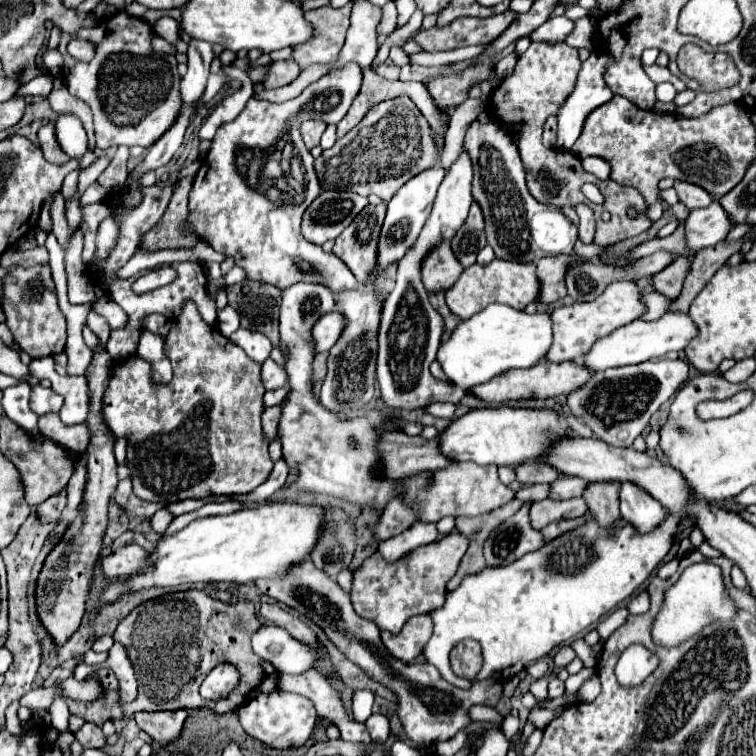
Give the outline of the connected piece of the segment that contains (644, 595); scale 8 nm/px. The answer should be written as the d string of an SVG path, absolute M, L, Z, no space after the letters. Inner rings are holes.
M641 590L641 592L637 594L637 598L633 598L633 600L629 602L627 608L629 608L631 614L647 612L647 610L649 610L649 592L647 592L647 590Z

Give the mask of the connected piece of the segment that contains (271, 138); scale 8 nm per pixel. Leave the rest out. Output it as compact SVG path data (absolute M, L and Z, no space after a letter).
M349 64L343 70L329 72L321 80L309 84L297 98L283 104L273 104L251 96L243 112L235 120L219 126L211 142L211 150L195 176L193 190L189 196L187 220L193 224L193 230L201 240L211 244L217 252L233 256L235 264L245 270L249 280L267 282L279 288L289 288L297 282L313 282L329 286L333 294L339 294L341 290L359 288L351 270L335 254L323 252L321 246L309 244L299 234L299 224L305 208L321 194L321 186L313 170L313 156L309 154L301 138L299 130L301 122L305 120L321 120L325 124L341 122L353 98L359 94L359 86L361 86L361 68L357 64Z

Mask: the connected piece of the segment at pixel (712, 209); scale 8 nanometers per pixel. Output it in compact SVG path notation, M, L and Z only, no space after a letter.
M713 200L707 208L691 210L685 222L685 236L687 246L695 252L713 246L727 238L731 232L733 222L729 214L725 214L725 208L721 208L719 200Z

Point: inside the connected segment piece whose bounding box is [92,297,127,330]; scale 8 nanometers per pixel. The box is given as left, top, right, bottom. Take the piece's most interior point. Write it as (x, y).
(115, 316)

